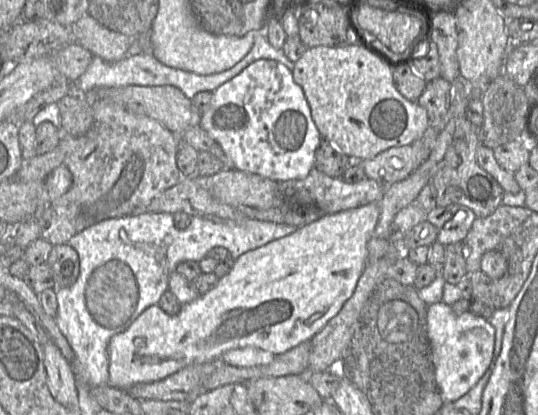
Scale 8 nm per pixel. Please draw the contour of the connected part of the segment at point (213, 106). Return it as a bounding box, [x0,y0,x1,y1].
[200,59,321,182]

